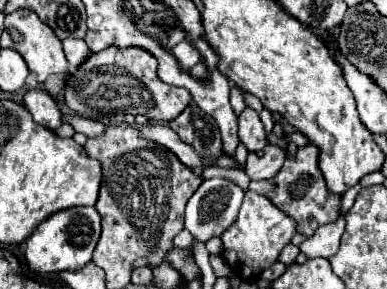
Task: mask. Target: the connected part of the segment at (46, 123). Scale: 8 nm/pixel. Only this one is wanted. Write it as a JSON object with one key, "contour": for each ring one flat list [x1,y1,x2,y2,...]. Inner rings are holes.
{"contour":[[43,89,29,91,25,95,25,107,33,115,35,123,39,123,51,131,61,125,61,113,57,109,57,103,47,91,43,91]]}

